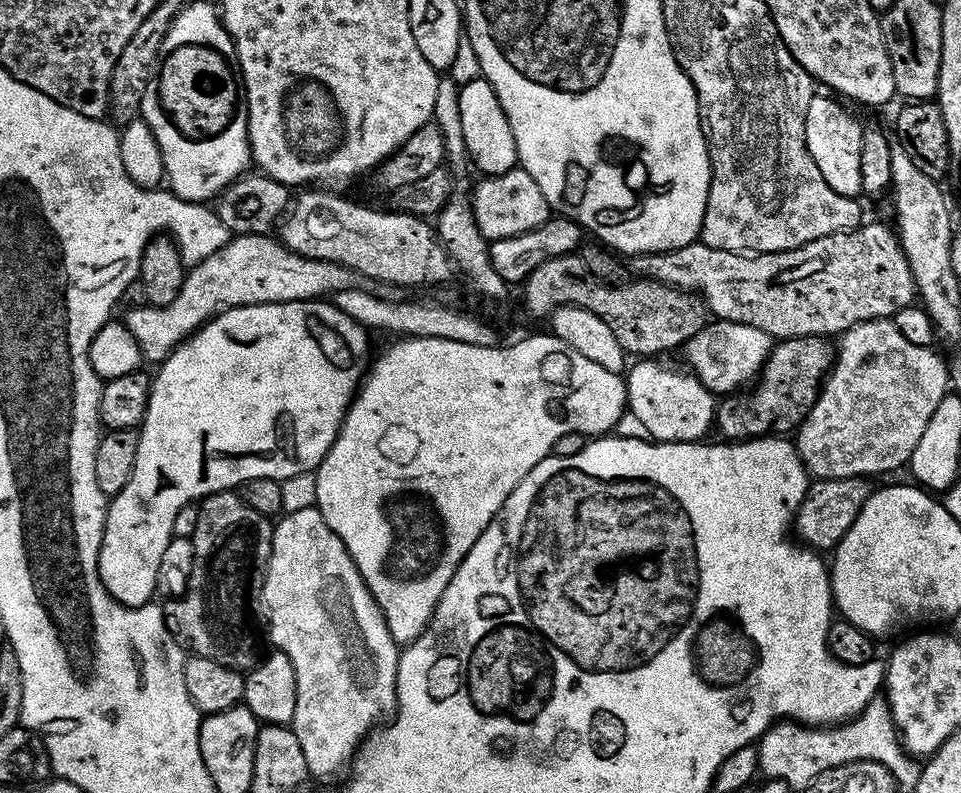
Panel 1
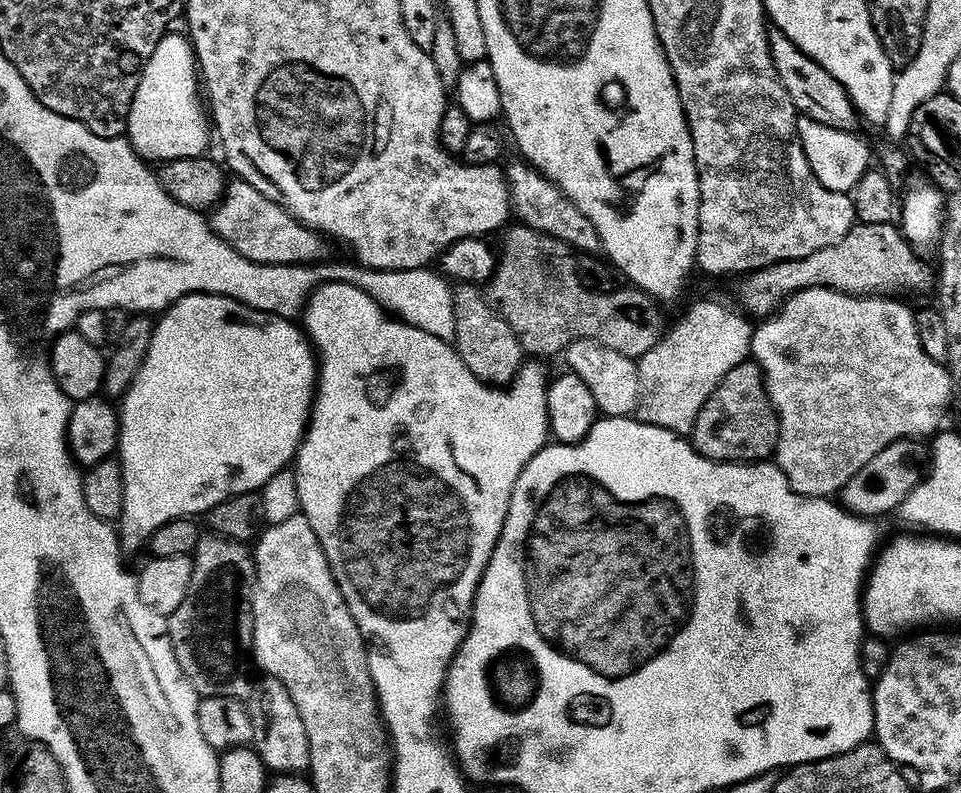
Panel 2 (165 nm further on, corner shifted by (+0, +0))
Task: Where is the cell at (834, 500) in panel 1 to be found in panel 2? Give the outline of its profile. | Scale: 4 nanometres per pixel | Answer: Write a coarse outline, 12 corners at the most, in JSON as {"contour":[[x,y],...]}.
{"contour":[[923,439],[890,442],[838,493],[847,512],[895,513],[924,479]]}

